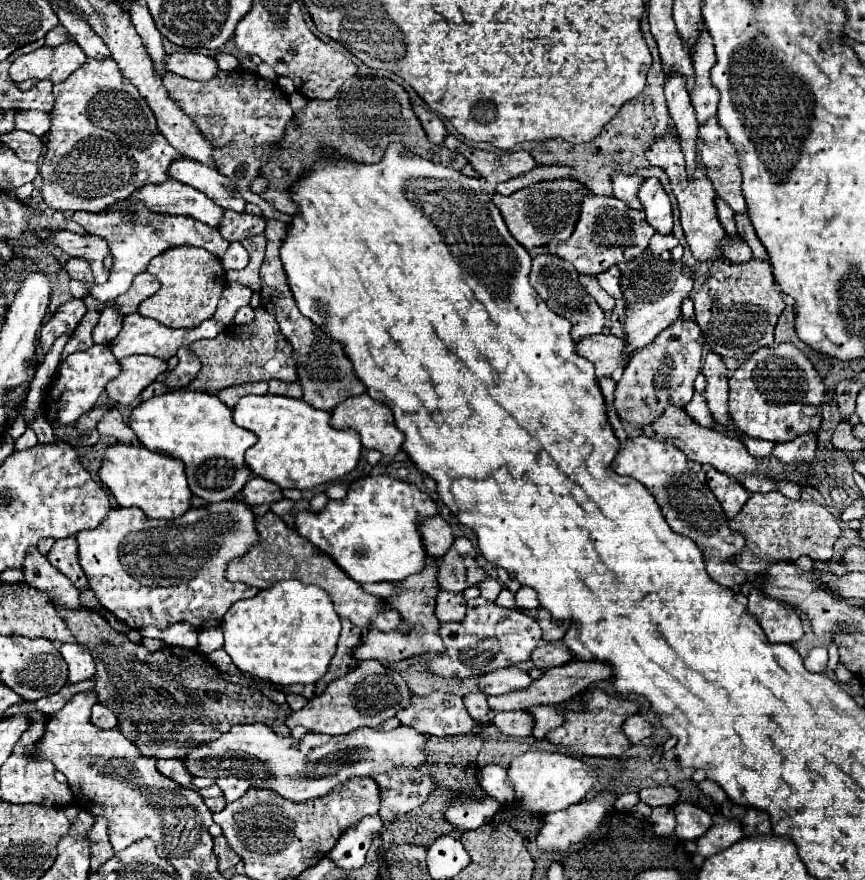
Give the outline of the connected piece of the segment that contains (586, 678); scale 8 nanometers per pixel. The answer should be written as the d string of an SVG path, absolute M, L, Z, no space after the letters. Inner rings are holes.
M571 660L571 662L563 664L563 666L545 670L543 676L539 680L533 680L529 688L517 690L517 692L509 692L509 694L503 694L503 696L487 696L487 702L489 702L489 708L493 712L527 710L527 708L539 706L539 704L559 704L559 702L565 702L565 700L581 694L589 684L599 682L599 680L609 680L609 678L611 678L611 670L609 670L609 666L605 666L605 662Z

